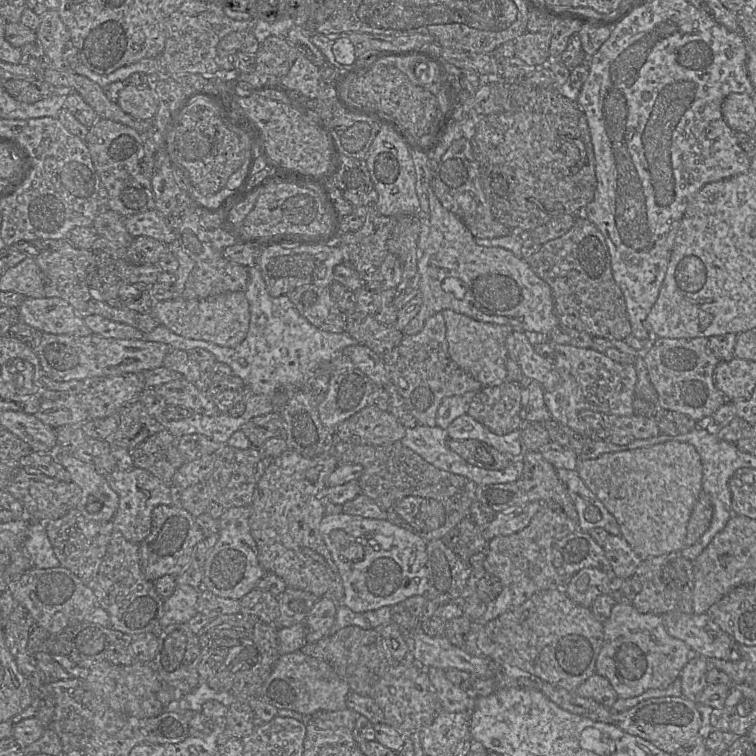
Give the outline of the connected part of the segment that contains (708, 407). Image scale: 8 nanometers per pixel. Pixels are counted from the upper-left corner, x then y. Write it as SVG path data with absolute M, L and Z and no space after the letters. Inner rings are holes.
M707 337L654 339L641 354L660 408L680 412L699 421L711 417L727 401L714 383L714 370L719 359L711 351Z

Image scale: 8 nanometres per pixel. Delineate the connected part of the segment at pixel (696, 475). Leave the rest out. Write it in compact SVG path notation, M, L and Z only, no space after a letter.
M666 441L649 447L605 453L595 459L579 459L576 467L585 485L616 519L621 536L645 560L685 548L687 524L702 491L703 466L689 443Z

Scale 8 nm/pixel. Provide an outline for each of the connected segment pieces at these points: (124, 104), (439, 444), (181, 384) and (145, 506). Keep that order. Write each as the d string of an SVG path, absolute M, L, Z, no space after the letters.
M128 80L120 82L125 82L125 87L120 91L117 102L120 108L134 118L140 120L153 120L159 108L158 97L154 90L151 87L139 89L137 86L128 83Z
M418 425L413 428L405 428L405 436L400 441L405 447L410 448L415 453L420 455L426 462L432 464L434 467L451 472L453 474L464 476L476 485L490 485L509 483L517 480L523 471L523 460L521 457L514 457L508 467L502 470L488 470L474 466L464 460L460 455L452 451L447 446L447 440L450 439L447 435L446 429L438 426L430 427L425 425Z
M185 379L164 383L155 388L155 391L165 400L167 405L177 405L188 409L192 413L206 416L216 416L220 412L199 384Z
M138 467L126 471L115 469L106 478L118 495L118 507L112 519L114 531L119 531L131 543L140 544L151 532L154 508L176 502L176 490L149 471Z

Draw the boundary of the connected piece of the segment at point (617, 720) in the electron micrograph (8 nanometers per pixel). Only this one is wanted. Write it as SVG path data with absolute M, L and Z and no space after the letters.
M683 696L661 697L643 700L627 711L615 713L613 724L628 734L651 742L669 754L675 754L681 746L698 736L702 719L696 702Z

